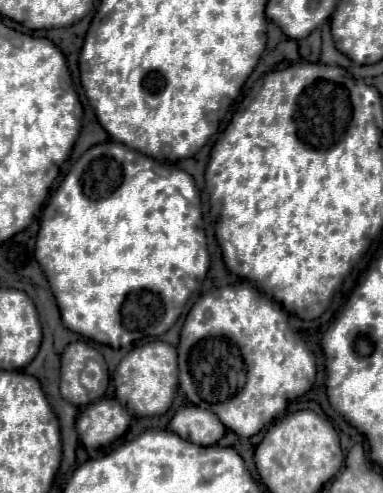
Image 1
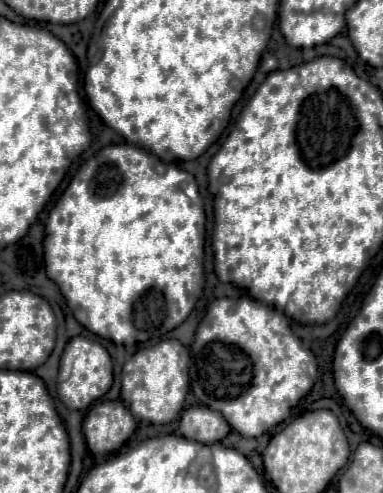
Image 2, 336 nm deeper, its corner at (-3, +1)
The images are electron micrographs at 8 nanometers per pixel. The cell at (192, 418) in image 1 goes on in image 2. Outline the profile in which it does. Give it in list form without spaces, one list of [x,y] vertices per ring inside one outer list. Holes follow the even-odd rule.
[[[205,405],[189,407],[179,423],[179,433],[191,441],[199,443],[215,443],[221,441],[231,427],[223,419],[221,413],[215,413],[213,409],[207,409]]]

